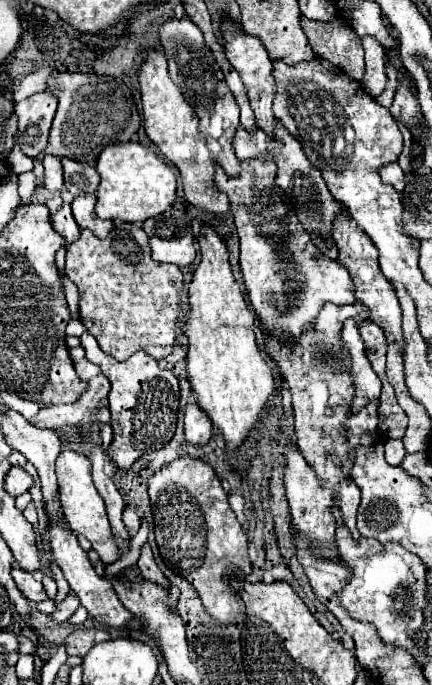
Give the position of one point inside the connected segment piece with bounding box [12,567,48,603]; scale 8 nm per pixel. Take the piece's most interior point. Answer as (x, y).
(29, 585)

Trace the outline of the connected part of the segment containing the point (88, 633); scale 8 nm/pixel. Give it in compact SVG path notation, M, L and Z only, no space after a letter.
M76 629L66 637L66 651L68 655L84 657L96 645L96 629Z

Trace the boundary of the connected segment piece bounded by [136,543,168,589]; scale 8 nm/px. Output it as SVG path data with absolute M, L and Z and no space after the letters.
M144 543L142 553L140 553L140 559L138 559L136 565L138 565L138 569L140 569L140 573L142 573L144 577L148 577L148 579L156 581L158 585L162 585L164 589L168 589L168 581L164 579L160 567L156 565L156 561L154 561L154 557L152 557L152 551L150 551L150 545L148 545L148 543Z

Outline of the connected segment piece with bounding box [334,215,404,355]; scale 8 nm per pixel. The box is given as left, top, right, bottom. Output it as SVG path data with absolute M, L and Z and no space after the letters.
M338 217L340 221L334 221L334 241L338 245L338 261L342 263L342 267L348 269L352 281L354 281L354 295L356 301L360 301L368 311L370 311L370 321L380 325L382 331L386 335L390 335L396 343L396 347L400 349L400 353L404 355L404 335L402 335L402 309L396 297L396 291L390 287L390 283L382 277L380 273L380 265L378 265L378 249L374 249L374 243L370 241L370 237L366 237L366 233L362 233L362 229L358 229L356 221L346 217Z

